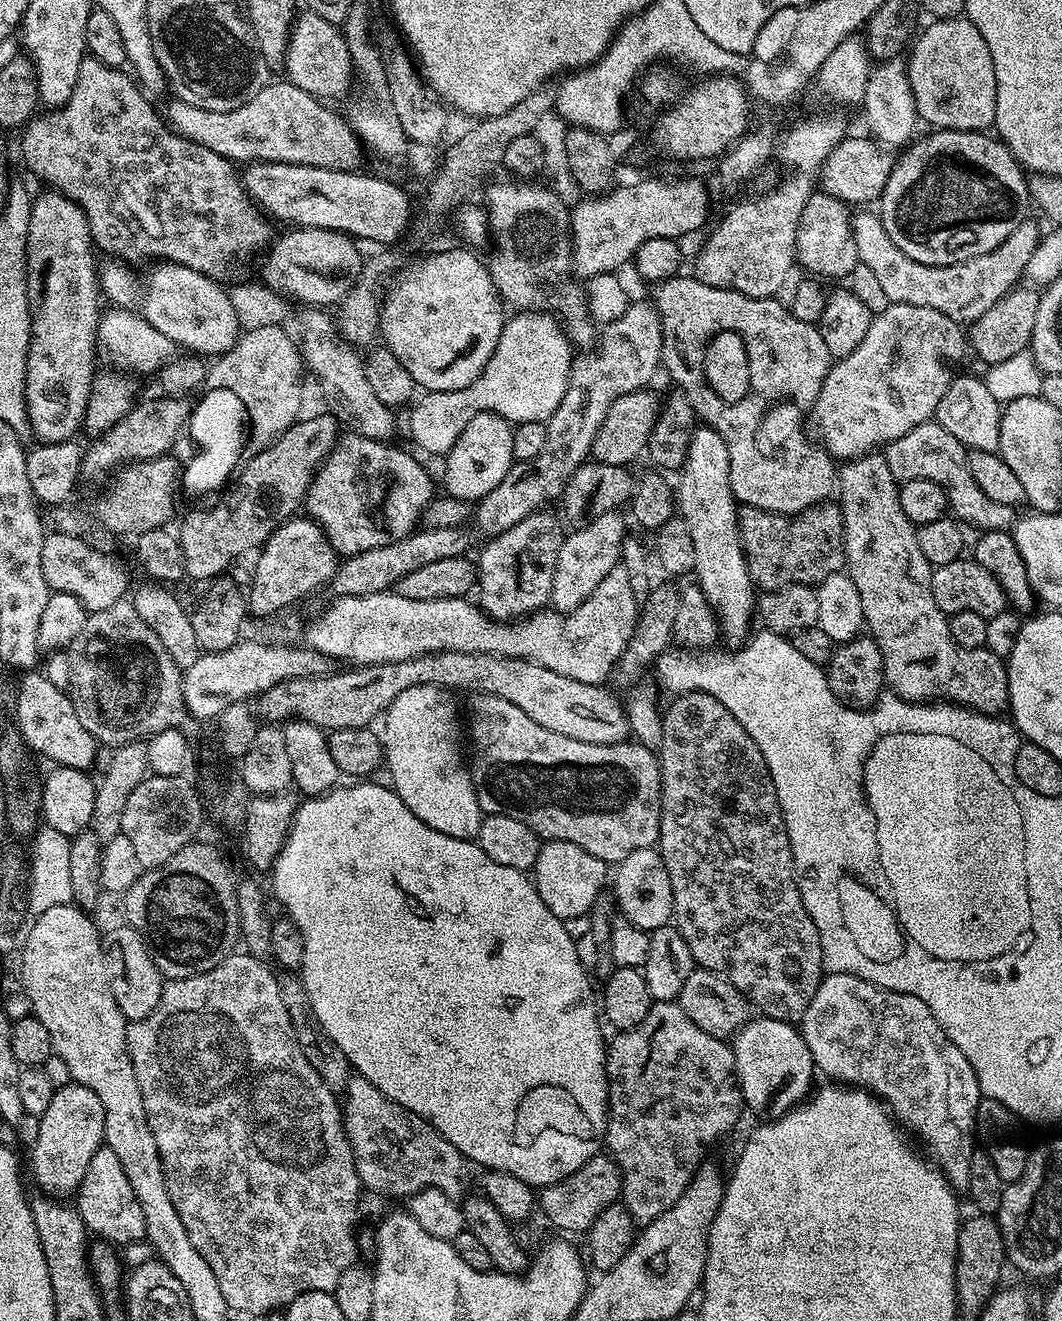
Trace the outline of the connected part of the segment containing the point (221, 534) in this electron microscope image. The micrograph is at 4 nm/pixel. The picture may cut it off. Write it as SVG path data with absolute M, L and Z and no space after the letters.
M331 414L297 420L276 439L271 448L255 453L252 461L239 469L234 480L236 485L232 484L213 508L190 513L178 527L182 558L186 558L185 573L196 580L211 582L227 573L224 571L243 552L251 548L259 549L275 528L293 519L303 505L310 482L336 445L336 427L338 421Z

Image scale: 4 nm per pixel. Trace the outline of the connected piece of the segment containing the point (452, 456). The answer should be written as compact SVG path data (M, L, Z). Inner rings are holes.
M499 411L474 414L466 430L458 434L458 442L454 442L448 455L443 457L443 491L454 498L469 502L478 502L486 494L490 494L490 490L494 490L494 486L498 486L502 478L506 478L513 466L512 429L513 425Z

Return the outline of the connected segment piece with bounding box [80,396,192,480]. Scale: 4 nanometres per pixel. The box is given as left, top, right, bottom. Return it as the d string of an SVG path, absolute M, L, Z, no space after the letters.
M158 396L156 400L140 401L103 435L97 435L84 451L81 475L86 479L100 477L103 472L117 471L128 463L153 460L165 456L176 442L176 438L187 429L191 403L185 398Z

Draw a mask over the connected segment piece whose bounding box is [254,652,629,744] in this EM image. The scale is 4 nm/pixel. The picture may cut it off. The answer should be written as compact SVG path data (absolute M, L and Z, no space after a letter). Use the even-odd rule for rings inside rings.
M431 652L402 662L352 666L344 671L348 672L333 671L326 676L307 676L278 682L278 686L266 690L255 701L254 708L259 719L264 722L305 720L328 732L337 732L343 728L366 728L373 723L371 720L375 716L376 719L383 717L388 707L394 702L394 698L398 698L398 694L402 694L402 690L410 690L410 686L438 684L442 688L455 690L457 693L468 692L467 694L502 698L506 702L518 706L518 710L524 711L529 718L534 718L534 722L538 722L538 726L546 726L546 730L554 730L554 734L566 734L566 738L578 738L578 742L622 744L629 739L628 716L619 702L607 692L607 687L566 678L546 666L535 664L533 660L519 660L494 654Z

